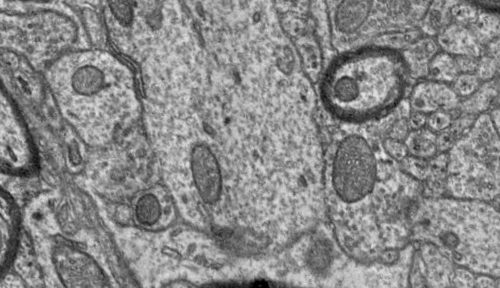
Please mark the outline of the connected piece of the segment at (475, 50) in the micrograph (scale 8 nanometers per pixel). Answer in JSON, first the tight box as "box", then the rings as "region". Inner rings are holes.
{"box":[435,21,484,59],"region":[[[452,21],[435,37],[440,49],[453,56],[479,59],[484,47],[478,42],[468,26]]]}

